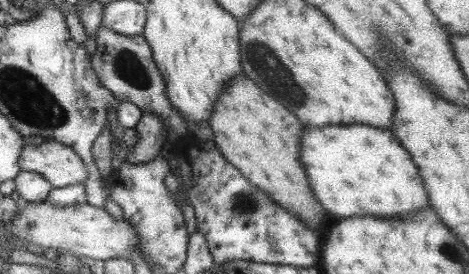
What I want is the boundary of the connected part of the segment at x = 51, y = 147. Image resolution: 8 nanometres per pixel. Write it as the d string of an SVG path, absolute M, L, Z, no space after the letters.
M29 140L20 154L21 170L42 176L51 188L83 183L88 176L84 162L70 147L54 141L38 145Z

